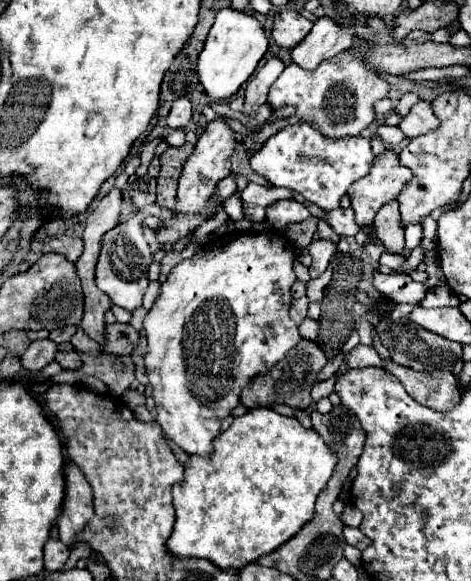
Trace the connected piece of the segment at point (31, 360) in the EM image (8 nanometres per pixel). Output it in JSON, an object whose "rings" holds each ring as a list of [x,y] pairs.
{"rings":[[[41,339],[41,341],[33,341],[29,345],[29,349],[23,353],[21,357],[21,365],[27,371],[39,371],[43,369],[47,363],[53,361],[57,351],[57,345],[49,339]]]}

